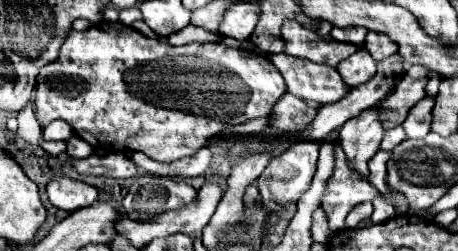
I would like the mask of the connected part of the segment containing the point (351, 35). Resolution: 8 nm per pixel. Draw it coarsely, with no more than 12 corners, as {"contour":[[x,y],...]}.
{"contour":[[337,28],[331,36],[339,42],[363,46],[365,28]]}

